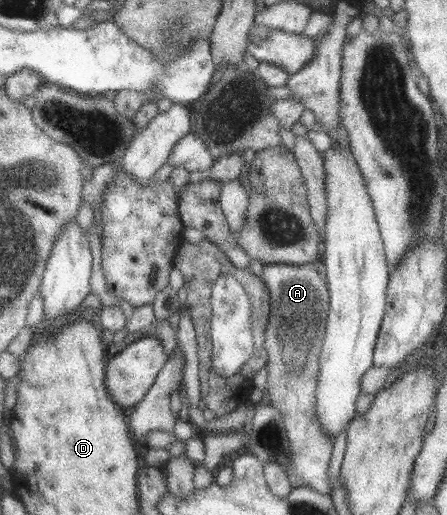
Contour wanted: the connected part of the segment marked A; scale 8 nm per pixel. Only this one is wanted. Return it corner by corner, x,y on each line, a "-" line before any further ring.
319,261
307,264
270,264
262,268
263,279
270,296
269,322
264,334
264,347
267,353
267,394
269,402
281,415
286,437
292,452
292,460
287,468
290,484
295,488
309,486
323,494
330,493
328,468
334,440
318,423
315,414
317,371
319,355
329,310
329,295

